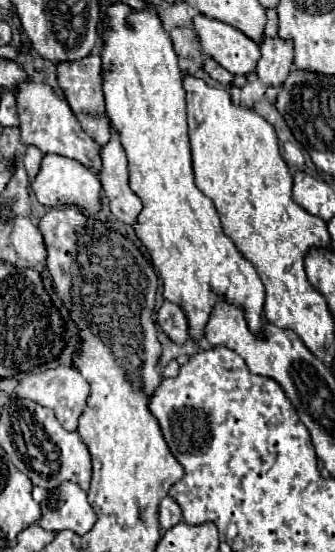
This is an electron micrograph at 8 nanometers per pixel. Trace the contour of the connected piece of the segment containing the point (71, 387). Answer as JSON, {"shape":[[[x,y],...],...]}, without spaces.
{"shape":[[[60,364],[56,368],[46,368],[44,372],[26,374],[16,386],[16,398],[30,398],[32,402],[38,402],[40,406],[54,410],[54,416],[58,418],[62,428],[70,432],[76,430],[78,426],[78,416],[84,410],[88,394],[90,394],[88,382],[80,376],[80,372],[74,366],[66,366],[66,364]]]}

